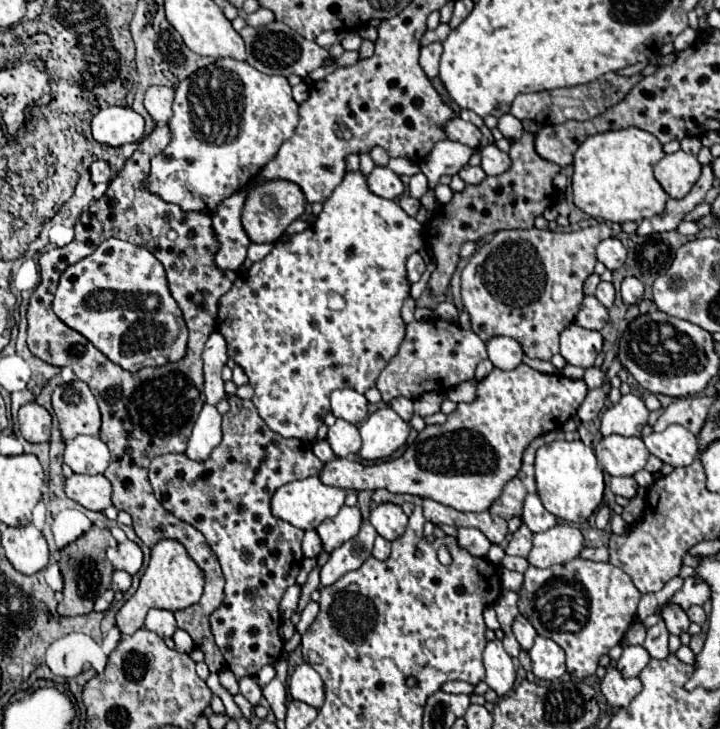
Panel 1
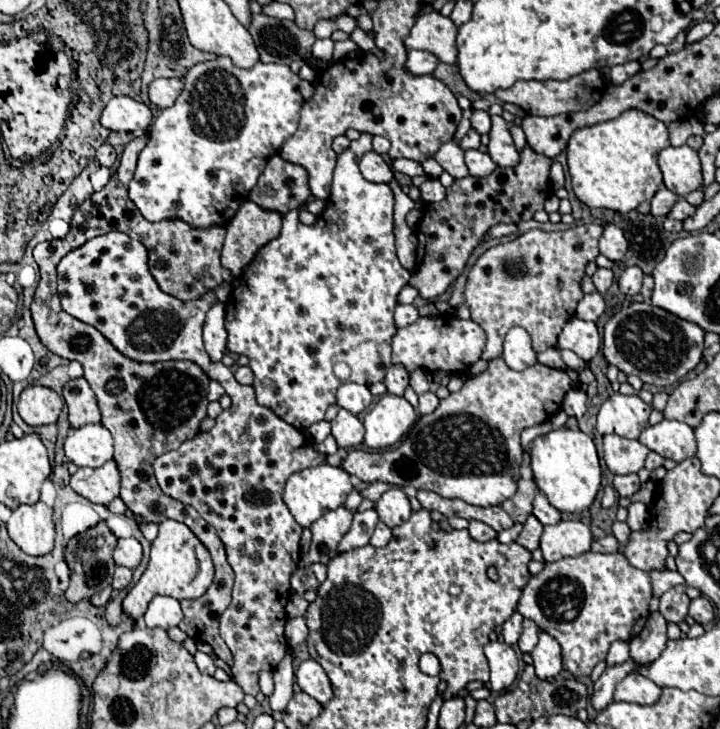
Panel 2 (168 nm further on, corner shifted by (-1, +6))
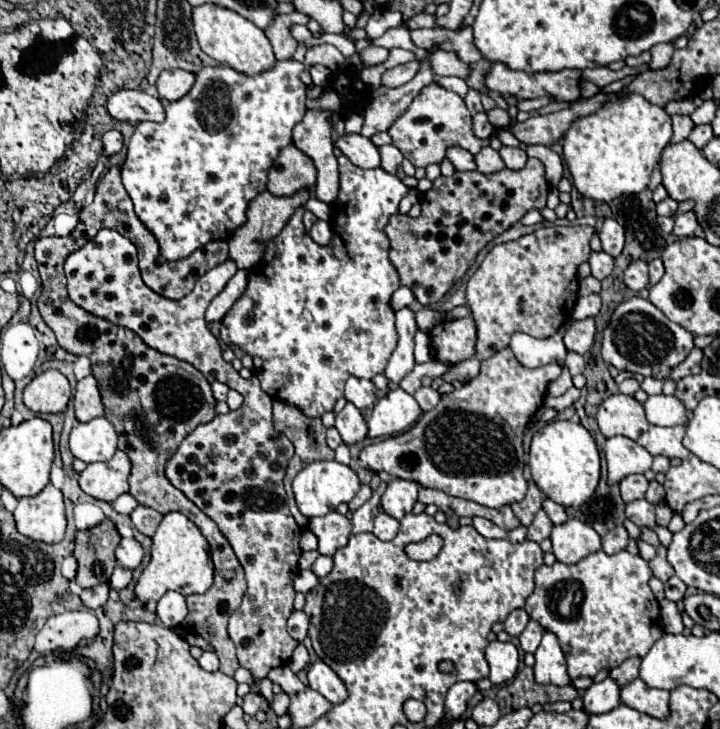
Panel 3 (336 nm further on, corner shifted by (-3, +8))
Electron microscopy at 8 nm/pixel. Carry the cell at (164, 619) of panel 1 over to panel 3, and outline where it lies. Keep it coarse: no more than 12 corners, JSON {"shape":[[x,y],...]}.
{"shape":[[176,591],[164,593],[156,617],[168,629],[186,617],[186,599]]}

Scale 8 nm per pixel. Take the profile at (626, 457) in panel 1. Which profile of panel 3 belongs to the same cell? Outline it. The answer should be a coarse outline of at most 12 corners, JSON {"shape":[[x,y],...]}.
{"shape":[[628,437],[604,443],[608,481],[652,467],[652,455]]}

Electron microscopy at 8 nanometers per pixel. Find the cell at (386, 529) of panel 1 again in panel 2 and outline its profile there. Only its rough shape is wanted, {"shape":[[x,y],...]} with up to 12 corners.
{"shape":[[398,487],[374,505],[380,521],[396,527],[408,521],[410,501]]}

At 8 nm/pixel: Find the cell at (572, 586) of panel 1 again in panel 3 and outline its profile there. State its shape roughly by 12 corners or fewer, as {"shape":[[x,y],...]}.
{"shape":[[642,557],[536,571],[524,609],[572,681],[662,637]]}

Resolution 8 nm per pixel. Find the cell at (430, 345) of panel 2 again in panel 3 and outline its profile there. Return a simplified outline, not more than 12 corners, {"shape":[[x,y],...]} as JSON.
{"shape":[[472,317],[428,331],[434,355],[454,365],[476,353]]}

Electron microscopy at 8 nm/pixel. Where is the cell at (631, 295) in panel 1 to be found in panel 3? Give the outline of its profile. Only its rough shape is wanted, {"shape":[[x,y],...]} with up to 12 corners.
{"shape":[[634,261],[624,271],[624,283],[632,291],[648,287],[648,267]]}

